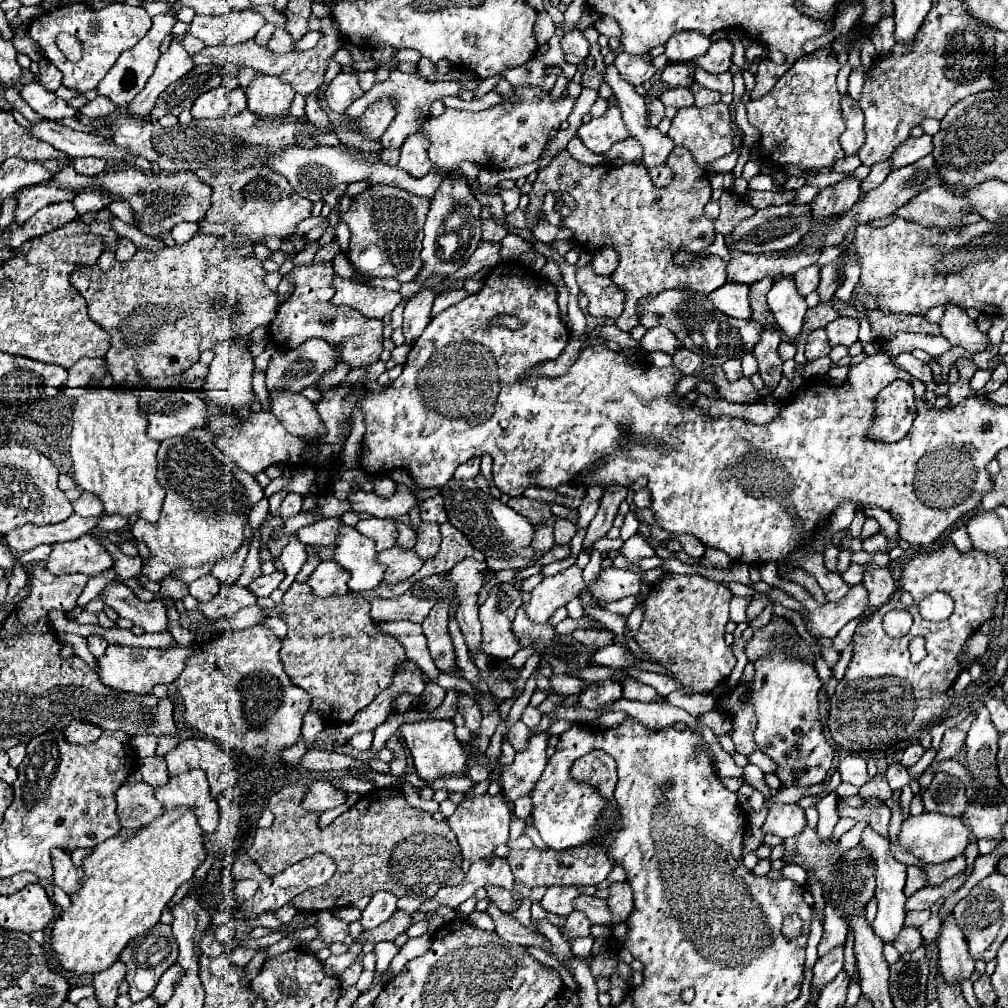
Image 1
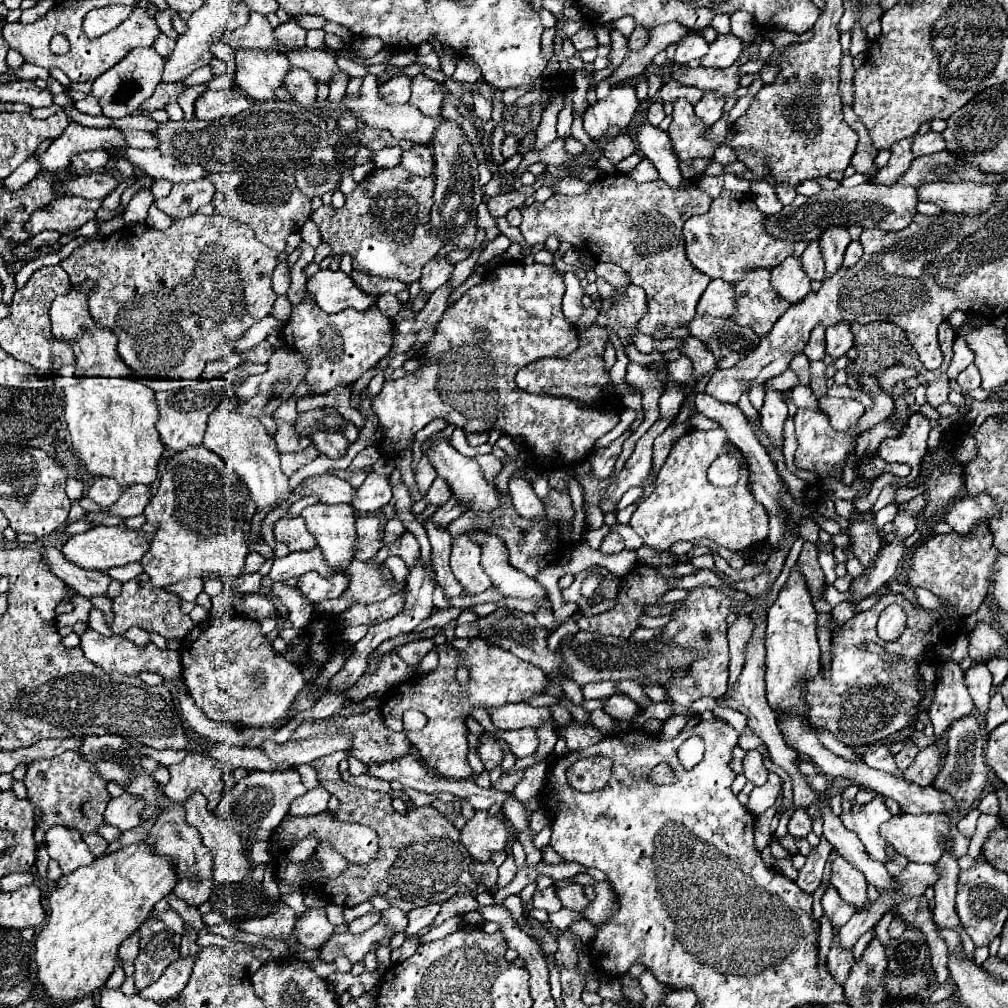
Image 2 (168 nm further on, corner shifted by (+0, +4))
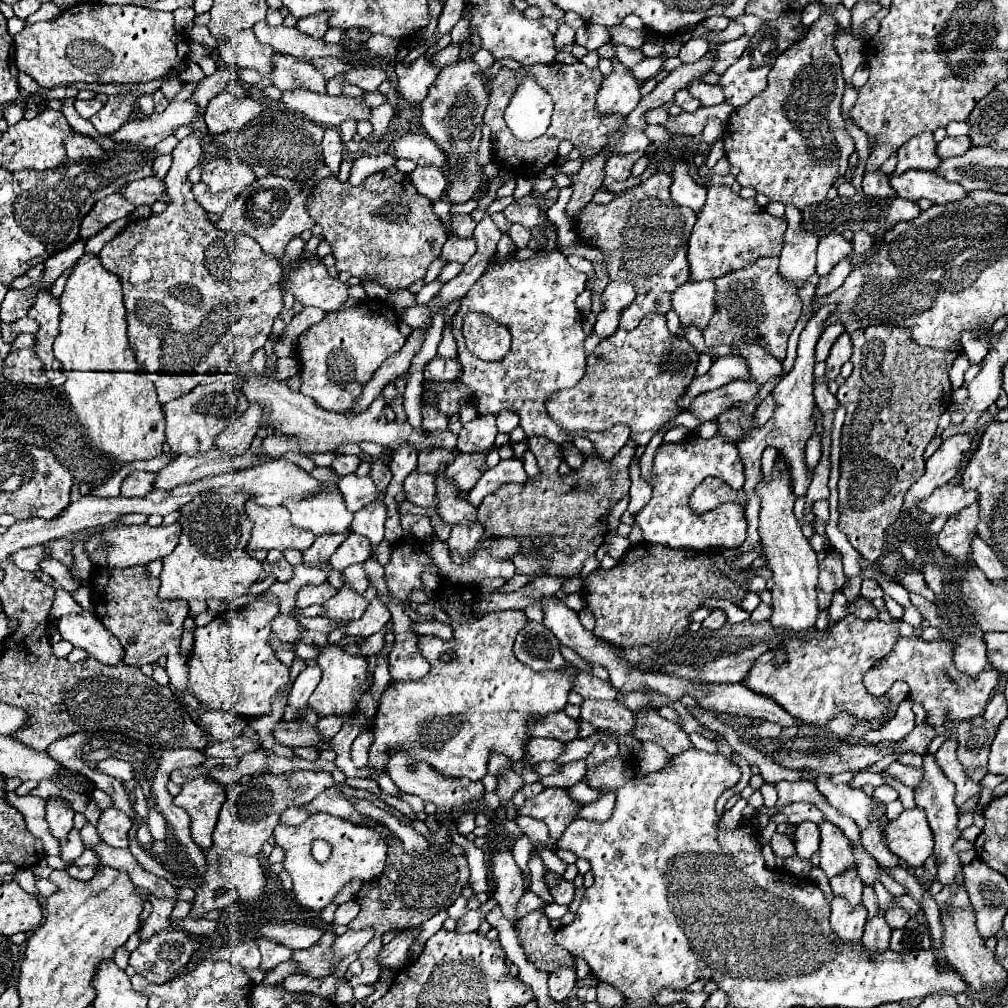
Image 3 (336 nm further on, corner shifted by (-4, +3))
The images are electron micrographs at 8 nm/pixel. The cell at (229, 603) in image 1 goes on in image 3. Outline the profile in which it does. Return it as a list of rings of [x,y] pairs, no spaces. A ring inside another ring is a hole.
[[[278,615],[278,617],[274,619],[272,631],[274,631],[274,635],[278,635],[278,639],[280,639],[282,643],[298,643],[300,637],[302,637],[304,627],[302,627],[294,617]]]

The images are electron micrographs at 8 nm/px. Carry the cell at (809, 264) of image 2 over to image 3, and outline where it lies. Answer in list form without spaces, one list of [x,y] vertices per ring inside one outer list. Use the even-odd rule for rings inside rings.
[[[826,235],[818,243],[818,261],[816,261],[816,273],[828,275],[830,269],[840,263],[844,257],[852,255],[854,243],[846,241],[842,235]]]

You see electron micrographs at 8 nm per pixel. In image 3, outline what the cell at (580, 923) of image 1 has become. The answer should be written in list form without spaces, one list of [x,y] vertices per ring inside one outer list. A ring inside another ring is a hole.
[[[560,967],[554,973],[550,973],[548,979],[548,991],[550,991],[550,999],[556,1003],[564,1003],[574,989],[576,983],[576,971],[570,967]]]

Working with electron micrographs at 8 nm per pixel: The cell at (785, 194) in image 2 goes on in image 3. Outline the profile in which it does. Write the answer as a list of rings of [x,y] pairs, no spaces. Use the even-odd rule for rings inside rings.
[[[786,207],[786,219],[788,229],[780,251],[780,275],[794,285],[802,285],[814,273],[818,235],[802,229],[802,213],[796,207]]]

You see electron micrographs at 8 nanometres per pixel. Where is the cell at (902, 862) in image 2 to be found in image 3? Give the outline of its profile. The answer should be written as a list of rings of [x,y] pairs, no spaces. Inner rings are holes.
[[[870,819],[870,827],[862,829],[860,831],[860,837],[862,837],[862,847],[886,869],[892,869],[892,867],[898,867],[898,857],[886,847],[884,839],[882,839],[882,831],[878,827],[878,821],[876,819]]]

